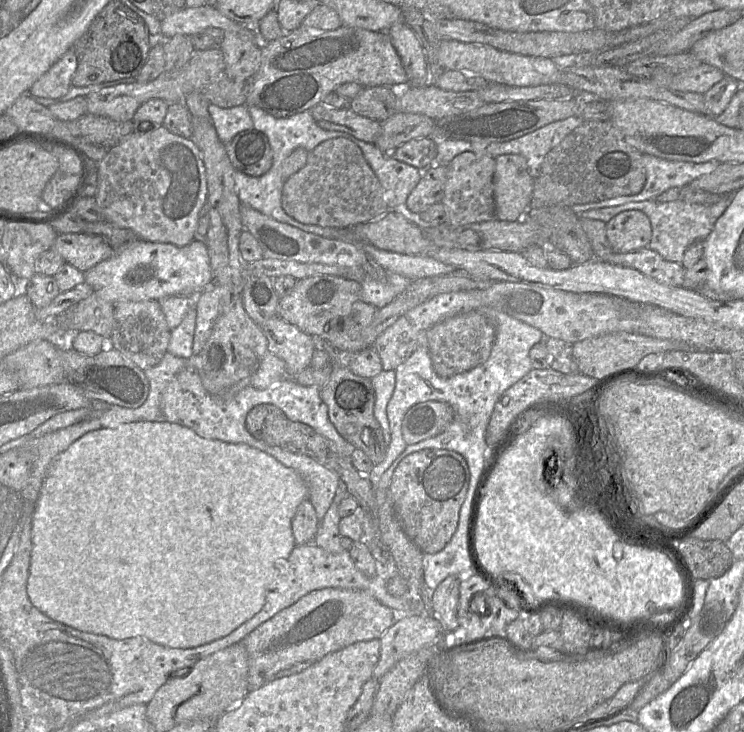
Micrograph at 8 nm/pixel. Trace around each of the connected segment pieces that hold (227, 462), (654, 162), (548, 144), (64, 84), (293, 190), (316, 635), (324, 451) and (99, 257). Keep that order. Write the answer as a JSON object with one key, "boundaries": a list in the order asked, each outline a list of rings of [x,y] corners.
{"boundaries":[[[[137,421],[90,431],[55,458],[42,482],[31,524],[27,595],[40,612],[81,632],[116,640],[141,636],[169,648],[210,643],[230,634],[264,606],[267,589],[276,575],[276,560],[287,557],[296,546],[291,522],[298,505],[306,498],[307,484],[295,470],[247,444],[203,438],[185,426],[167,421]]],[[[643,154],[643,163],[646,170],[646,182],[640,193],[587,204],[577,204],[571,207],[574,213],[580,215],[586,211],[602,209],[603,207],[655,200],[670,188],[687,186],[693,180],[713,172],[720,164],[717,161],[704,163],[670,161],[649,154]]],[[[572,116],[552,122],[517,139],[490,143],[486,147],[495,159],[504,154],[522,155],[527,160],[530,175],[535,179],[546,155],[583,122],[581,117]]],[[[69,49],[30,87],[31,97],[60,98],[72,86],[72,77],[77,69],[77,57],[73,49]]],[[[345,138],[326,140],[309,152],[304,167],[283,185],[282,207],[290,217],[303,224],[337,229],[375,221],[391,210],[363,152]]],[[[327,587],[309,592],[250,632],[241,642],[249,660],[248,682],[257,689],[271,682],[285,669],[303,662],[316,662],[329,653],[359,641],[380,639],[397,620],[398,614],[365,591]]],[[[260,404],[252,408],[246,417],[246,428],[258,440],[296,454],[307,455],[320,463],[326,463],[330,441],[312,427],[287,418],[284,412],[272,404]]],[[[86,233],[58,234],[51,249],[81,272],[86,272],[115,253],[115,249],[101,237]]]]}

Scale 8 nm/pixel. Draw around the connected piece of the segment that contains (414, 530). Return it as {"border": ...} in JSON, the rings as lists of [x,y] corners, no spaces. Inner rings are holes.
{"border":[[[424,449],[401,460],[389,486],[396,516],[407,536],[423,553],[441,551],[455,533],[470,479],[464,457],[447,449]]]}

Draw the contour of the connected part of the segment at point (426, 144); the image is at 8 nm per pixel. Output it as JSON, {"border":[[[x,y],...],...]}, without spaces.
{"border":[[[430,137],[412,139],[393,152],[397,160],[417,169],[429,169],[436,155],[436,143]]]}

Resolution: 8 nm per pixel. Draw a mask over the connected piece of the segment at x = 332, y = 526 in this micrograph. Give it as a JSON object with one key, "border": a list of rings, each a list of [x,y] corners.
{"border":[[[341,480],[336,491],[334,500],[325,516],[319,521],[314,543],[330,553],[341,553],[345,549],[341,545],[341,534],[339,532],[340,515],[338,506],[348,493],[346,484]]]}

